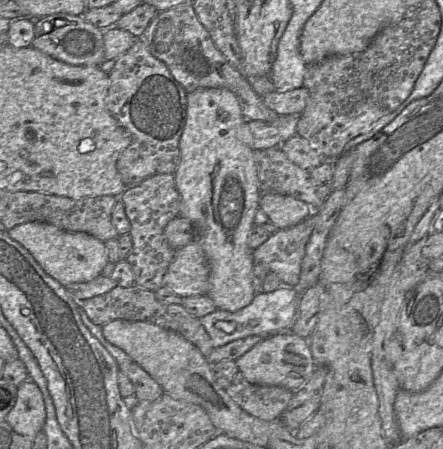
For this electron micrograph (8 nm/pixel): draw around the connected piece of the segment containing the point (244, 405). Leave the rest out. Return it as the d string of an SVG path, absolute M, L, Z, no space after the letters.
M239 371L225 391L245 412L264 421L279 419L294 395L283 387L253 385Z

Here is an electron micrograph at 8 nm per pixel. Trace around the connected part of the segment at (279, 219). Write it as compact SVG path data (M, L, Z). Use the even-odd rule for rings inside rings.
M264 193L259 200L259 208L278 229L285 229L308 218L313 209L309 204L278 193Z

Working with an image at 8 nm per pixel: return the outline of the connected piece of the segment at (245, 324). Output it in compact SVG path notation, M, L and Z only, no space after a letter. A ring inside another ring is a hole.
M281 286L269 293L260 291L248 306L237 312L216 309L210 314L199 318L199 321L210 336L214 348L254 335L266 339L277 334L286 333L286 330L291 329L298 313L300 295L299 291L291 286ZM218 321L233 322L235 324L234 331L228 334L216 329L215 324Z

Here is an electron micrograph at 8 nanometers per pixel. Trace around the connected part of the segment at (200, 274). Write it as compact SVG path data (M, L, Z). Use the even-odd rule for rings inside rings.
M198 240L175 250L175 255L163 277L163 286L182 298L207 294L209 265Z

